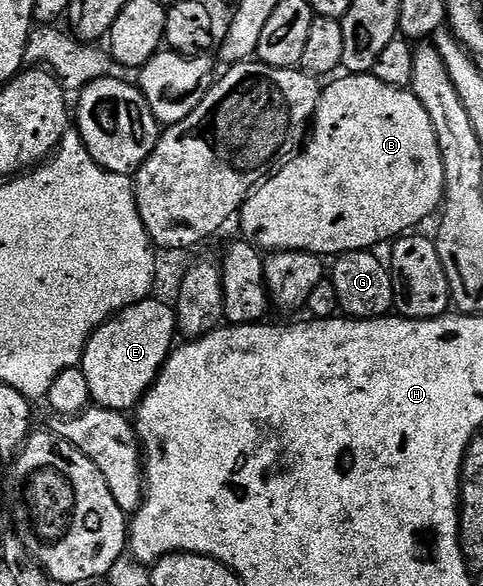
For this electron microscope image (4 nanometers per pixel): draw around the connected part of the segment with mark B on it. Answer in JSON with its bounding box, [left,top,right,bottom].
[240,74,446,258]

